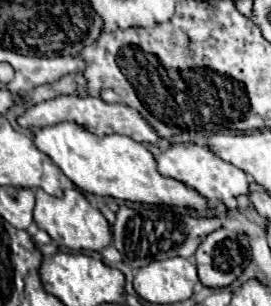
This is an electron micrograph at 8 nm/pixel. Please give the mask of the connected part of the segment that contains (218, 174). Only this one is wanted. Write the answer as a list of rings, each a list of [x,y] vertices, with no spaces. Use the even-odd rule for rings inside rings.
[[[195,142],[171,144],[157,158],[157,166],[159,166],[159,172],[163,176],[171,176],[175,180],[185,182],[187,186],[195,188],[207,200],[231,200],[231,198],[237,198],[241,194],[249,194],[247,174],[241,168],[217,158],[217,154],[213,154],[213,150],[209,150],[209,146],[201,146]]]

